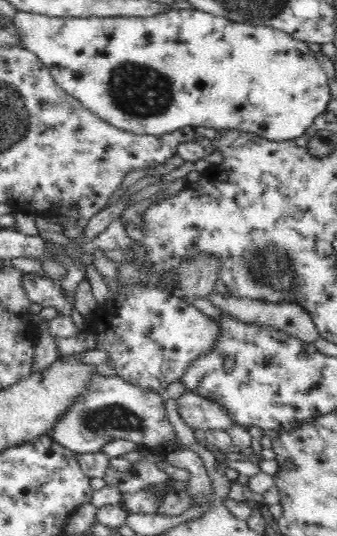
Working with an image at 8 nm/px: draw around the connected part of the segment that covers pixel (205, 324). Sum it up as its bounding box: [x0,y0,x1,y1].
[89,285,221,398]

